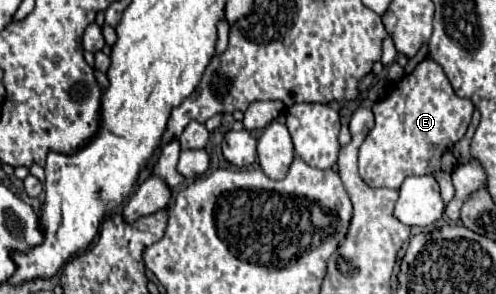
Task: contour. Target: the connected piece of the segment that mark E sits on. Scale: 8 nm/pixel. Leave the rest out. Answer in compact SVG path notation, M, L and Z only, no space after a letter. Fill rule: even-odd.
M426 58L416 70L394 84L390 94L374 104L376 126L358 150L358 172L372 188L400 188L404 178L438 174L440 158L458 142L470 124L474 104L458 98L442 66Z

